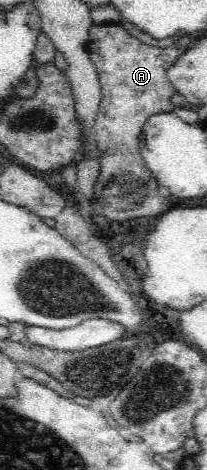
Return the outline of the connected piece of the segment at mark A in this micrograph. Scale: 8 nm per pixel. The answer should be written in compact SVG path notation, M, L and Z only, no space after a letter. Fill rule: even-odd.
M117 23L93 24L87 50L101 85L101 103L92 125L93 147L102 151L98 158L98 182L94 184L98 211L108 220L116 221L160 215L164 211L164 199L144 162L138 136L150 115L174 110L171 97L177 92L166 74L184 50L177 44L162 47L162 43L142 43Z

